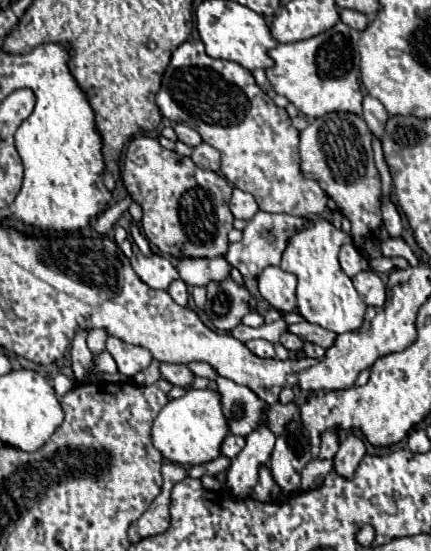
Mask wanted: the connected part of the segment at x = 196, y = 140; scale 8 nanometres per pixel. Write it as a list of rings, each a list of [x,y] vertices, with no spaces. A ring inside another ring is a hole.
[[[178,123],[174,131],[176,131],[176,137],[178,137],[178,141],[186,143],[188,147],[196,147],[196,145],[200,145],[200,143],[202,143],[200,135],[198,135],[194,129],[190,129],[188,125],[182,125],[182,123]]]

